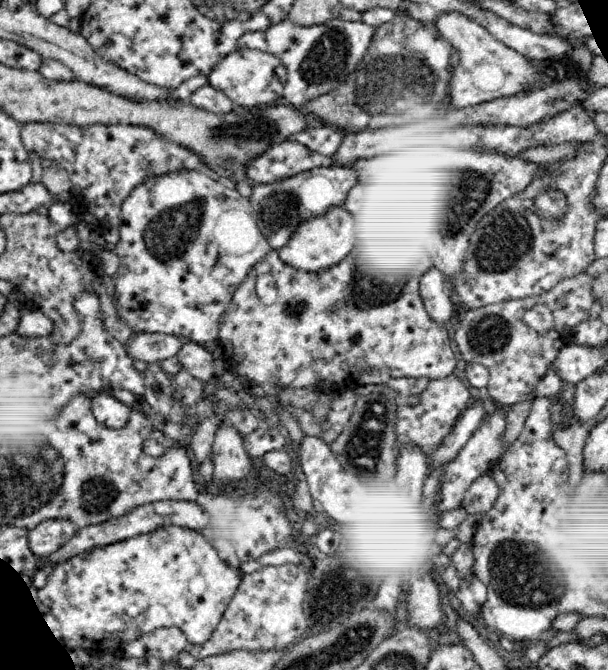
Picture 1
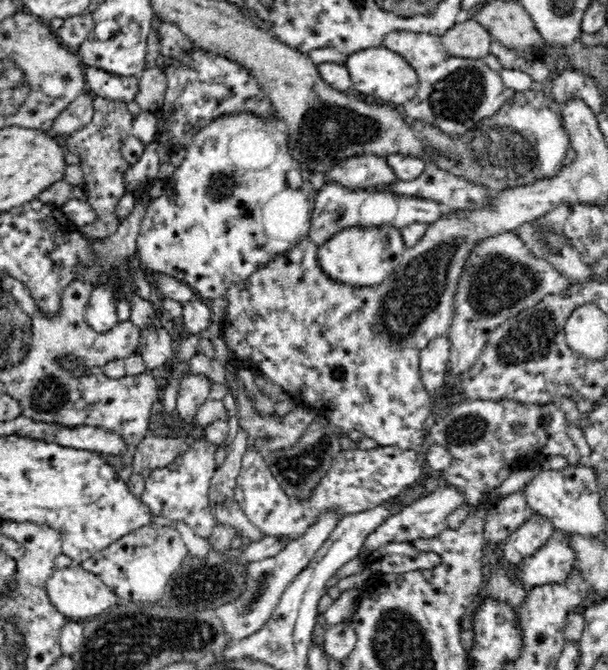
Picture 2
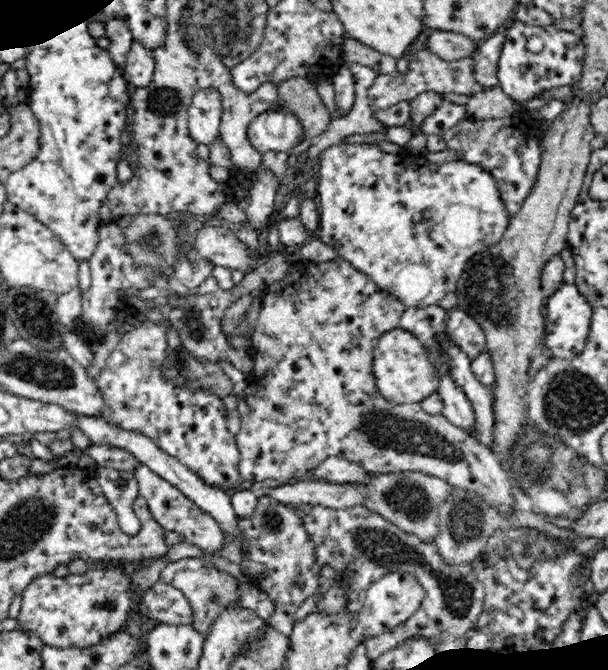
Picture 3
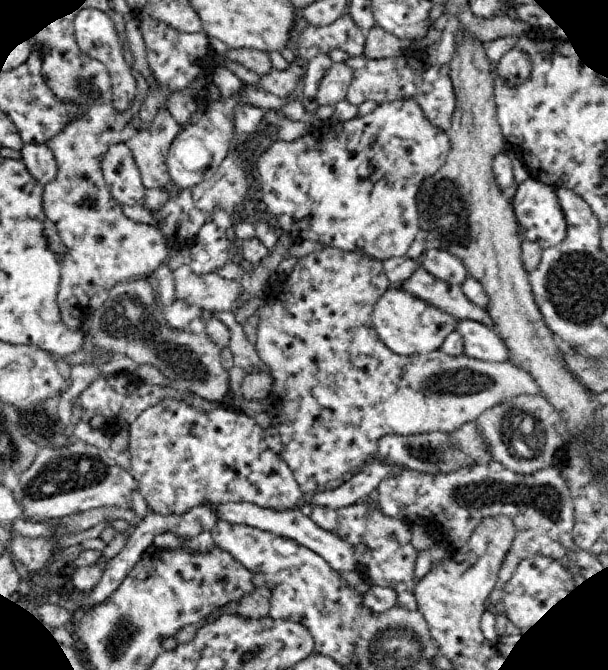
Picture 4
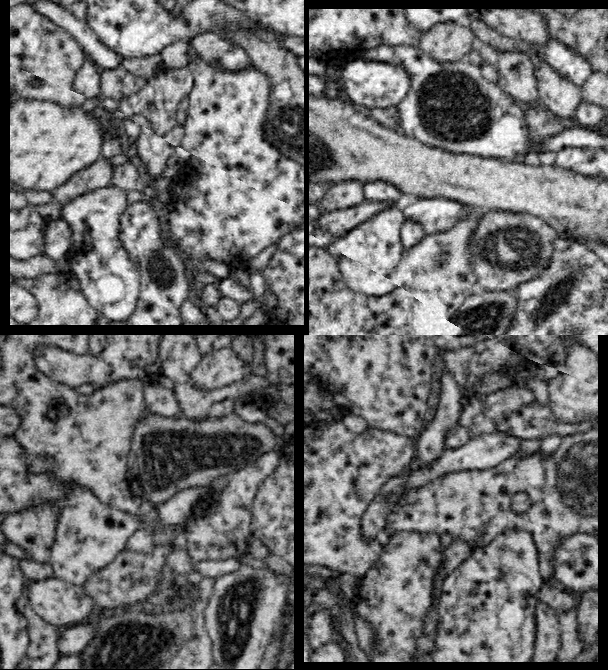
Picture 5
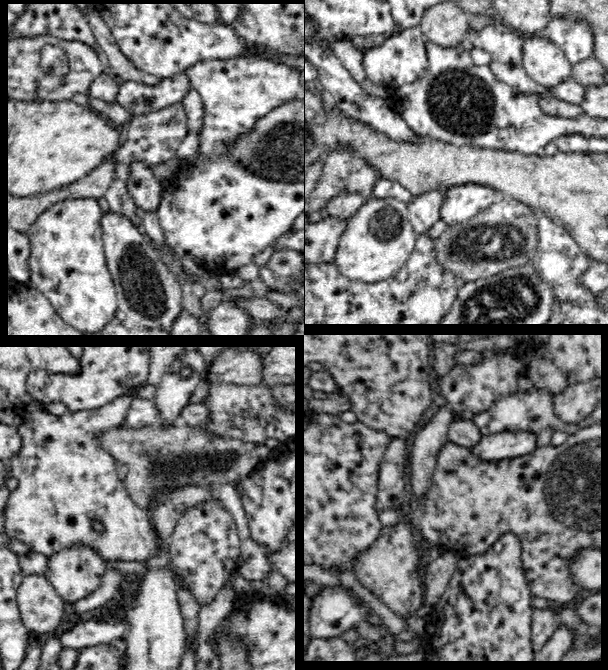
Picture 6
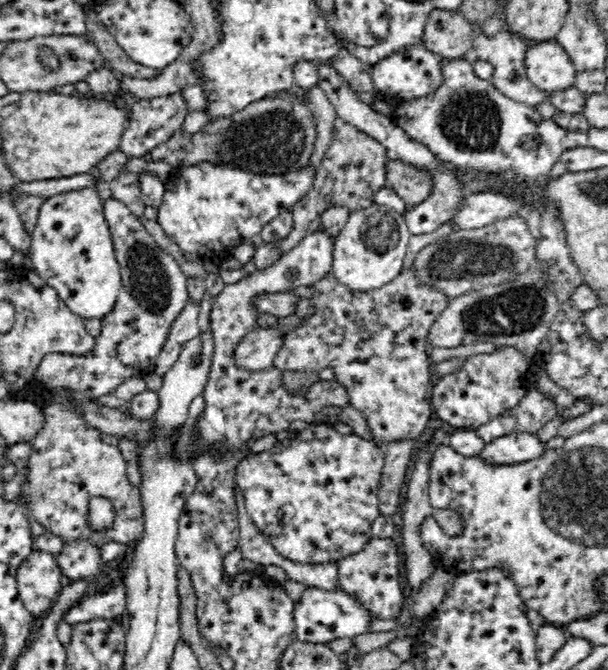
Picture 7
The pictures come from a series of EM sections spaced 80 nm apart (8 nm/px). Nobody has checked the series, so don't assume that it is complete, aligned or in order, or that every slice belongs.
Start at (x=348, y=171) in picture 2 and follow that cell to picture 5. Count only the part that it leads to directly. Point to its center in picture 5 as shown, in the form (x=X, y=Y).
(x=342, y=196)

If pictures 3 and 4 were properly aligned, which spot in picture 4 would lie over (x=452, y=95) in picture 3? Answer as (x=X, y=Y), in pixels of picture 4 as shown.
(x=340, y=56)

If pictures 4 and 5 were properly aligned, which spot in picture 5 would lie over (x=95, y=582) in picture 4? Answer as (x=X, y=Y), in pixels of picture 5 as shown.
(x=341, y=651)

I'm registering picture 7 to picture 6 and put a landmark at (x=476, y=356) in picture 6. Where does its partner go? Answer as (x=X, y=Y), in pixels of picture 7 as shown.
(x=478, y=365)

